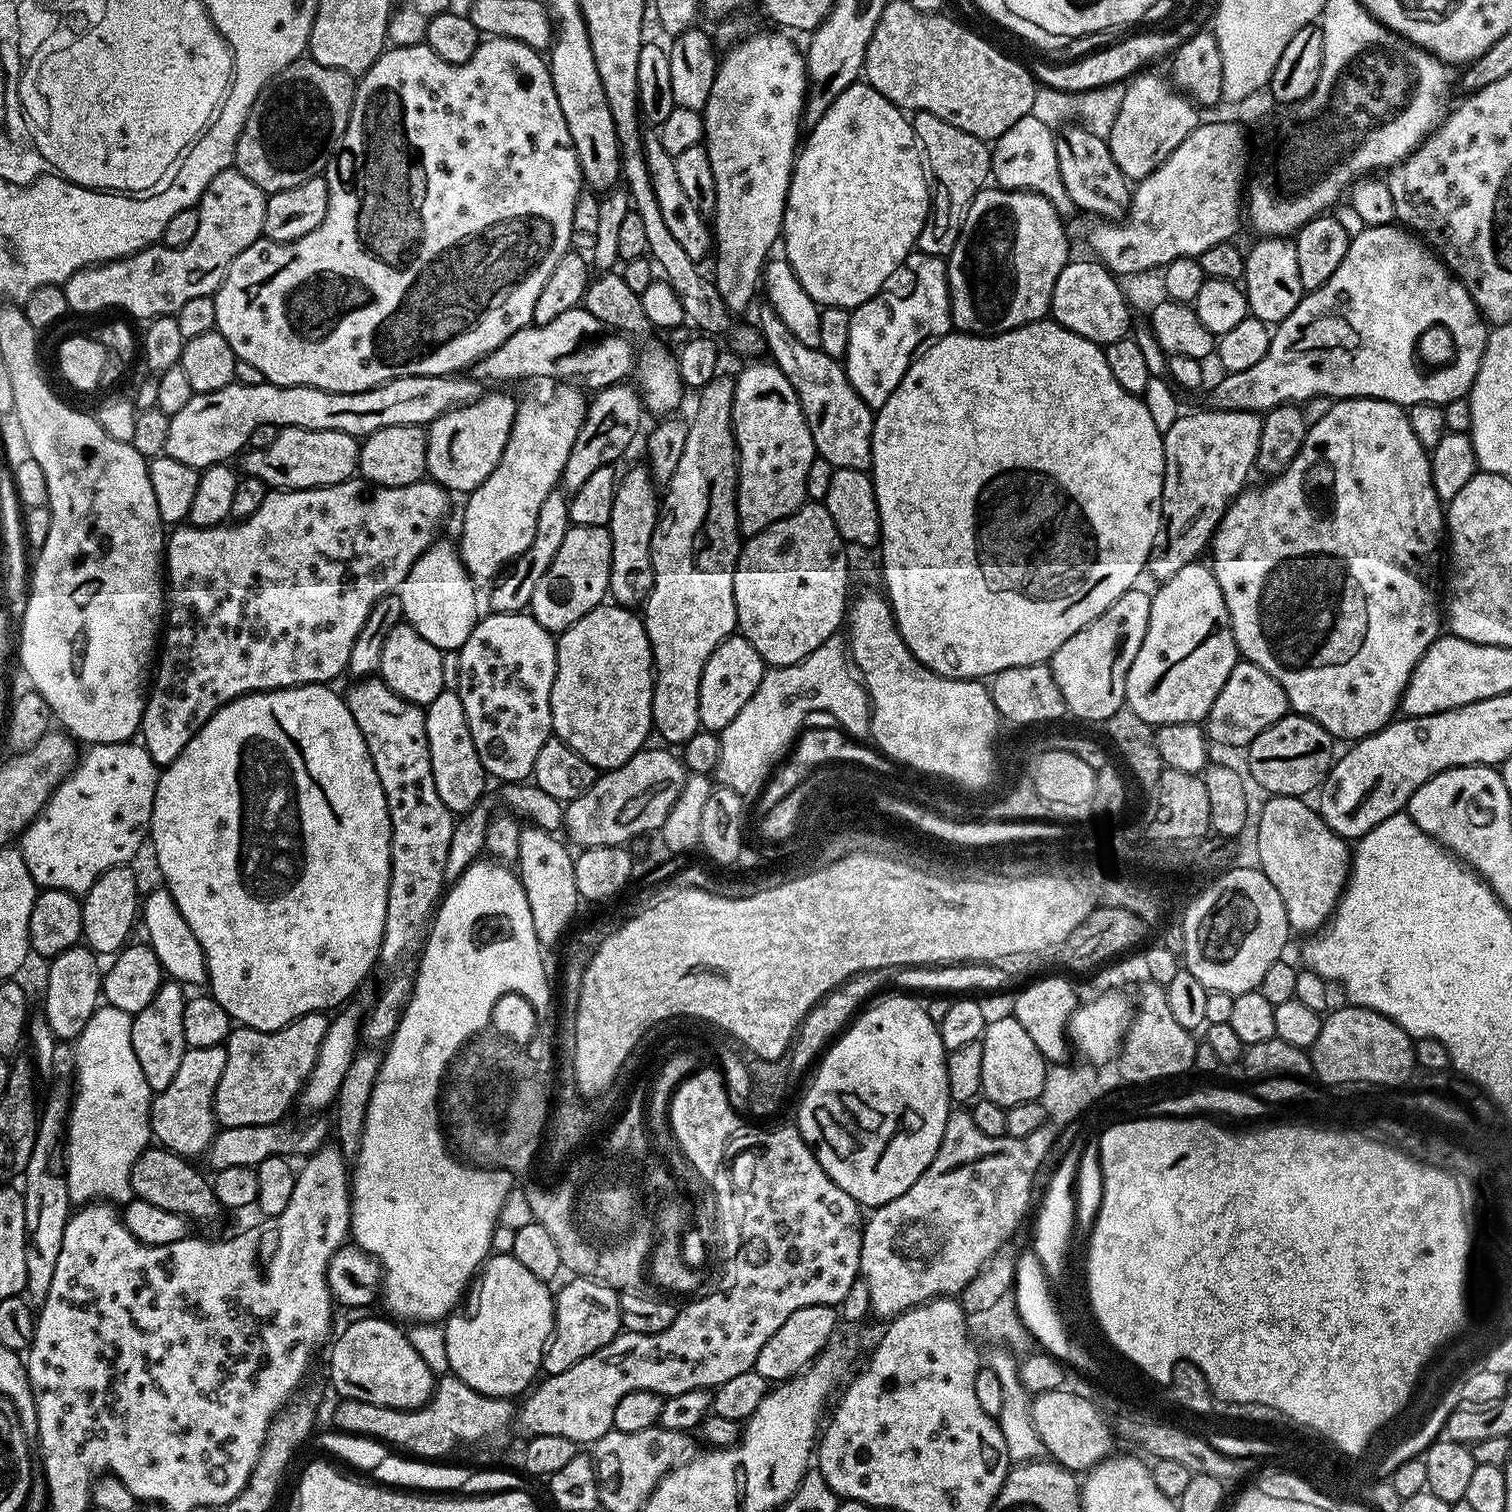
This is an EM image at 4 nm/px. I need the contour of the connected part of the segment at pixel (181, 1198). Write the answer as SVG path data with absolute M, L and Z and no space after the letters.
M149 1146L132 1167L132 1191L139 1199L154 1202L154 1206L162 1206L162 1210L178 1212L189 1221L212 1220L222 1212L220 1199L209 1177L207 1180L192 1164L195 1163L163 1146Z

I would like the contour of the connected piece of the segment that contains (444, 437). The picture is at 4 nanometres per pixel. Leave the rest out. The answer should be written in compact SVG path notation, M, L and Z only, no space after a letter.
M481 394L473 404L443 412L426 428L427 475L452 494L467 494L482 486L482 482L494 474L494 466L498 466L502 450L506 450L517 407L518 400L512 396Z

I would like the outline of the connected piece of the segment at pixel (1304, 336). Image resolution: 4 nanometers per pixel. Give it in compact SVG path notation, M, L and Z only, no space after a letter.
M1395 223L1373 228L1365 226L1358 235L1349 239L1346 258L1342 258L1342 266L1338 266L1338 270L1334 270L1334 274L1330 274L1330 278L1321 288L1304 295L1296 309L1280 324L1275 325L1272 341L1266 354L1262 354L1262 358L1258 362L1254 362L1254 366L1250 366L1250 370L1238 370L1221 375L1221 380L1212 388L1211 407L1221 412L1234 410L1235 412L1263 414L1271 409L1279 408L1282 404L1307 402L1316 396L1331 396L1333 398L1369 396L1372 400L1389 400L1401 406L1418 402L1430 402L1443 406L1455 400L1465 399L1471 392L1472 384L1476 380L1482 363L1482 354L1486 350L1489 331L1489 325L1480 315L1480 310L1470 298L1468 291L1460 285L1460 281L1449 272L1447 264L1424 243L1421 237Z

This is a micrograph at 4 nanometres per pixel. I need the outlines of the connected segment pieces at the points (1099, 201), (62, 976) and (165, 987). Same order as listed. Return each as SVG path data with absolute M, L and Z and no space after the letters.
M1072 122L1069 128L1062 128L1056 132L1057 170L1065 183L1066 193L1081 213L1094 212L1095 217L1107 218L1112 222L1123 220L1132 205L1133 189L1128 177L1122 174L1118 162L1114 162L1114 154L1110 154L1107 139L1076 122Z
M87 946L67 948L62 954L51 957L48 968L48 977L44 980L44 1008L42 1014L50 1026L51 1032L56 1036L57 1041L74 1042L80 1036L82 1030L90 1018L96 1013L97 1008L102 1004L102 968L96 965L97 953Z
M175 982L161 983L150 1006L146 1006L146 1010L135 1013L132 1017L134 1054L153 1093L166 1090L166 1086L170 1086L170 1081L174 1078L174 1074L178 1074L178 1065L182 1063L188 1048L186 1038L182 1034L182 1010L186 999L184 992L185 989Z

